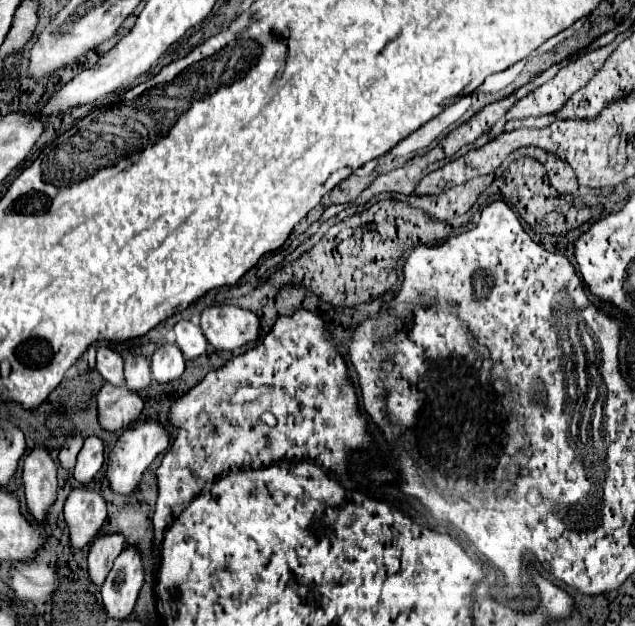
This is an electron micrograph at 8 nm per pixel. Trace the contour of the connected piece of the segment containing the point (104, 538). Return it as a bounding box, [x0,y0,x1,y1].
[89,535,123,587]

